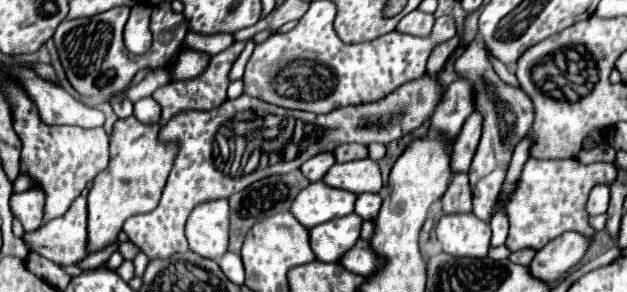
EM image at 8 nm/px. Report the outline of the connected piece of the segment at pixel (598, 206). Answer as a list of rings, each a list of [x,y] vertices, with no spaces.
[[[596,185],[590,191],[590,199],[588,199],[588,213],[590,215],[602,215],[608,211],[608,203],[610,203],[610,187],[608,185]]]

